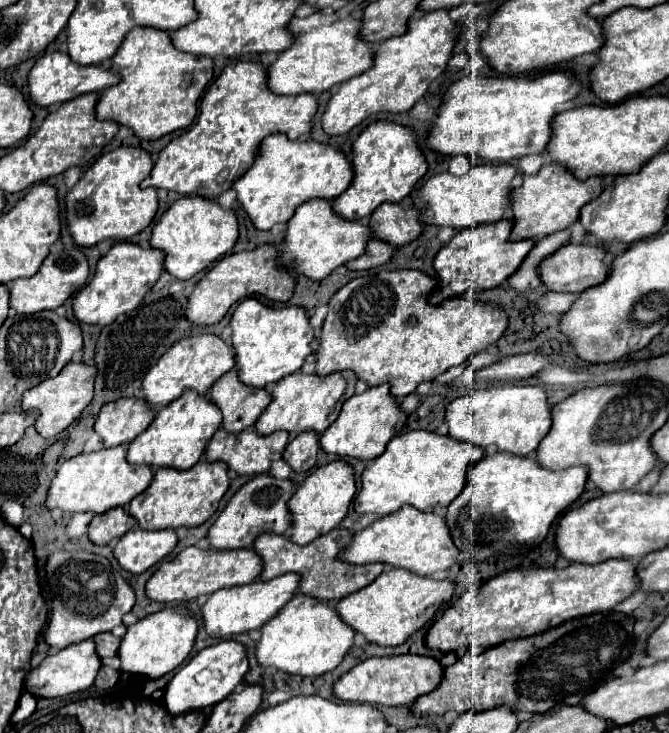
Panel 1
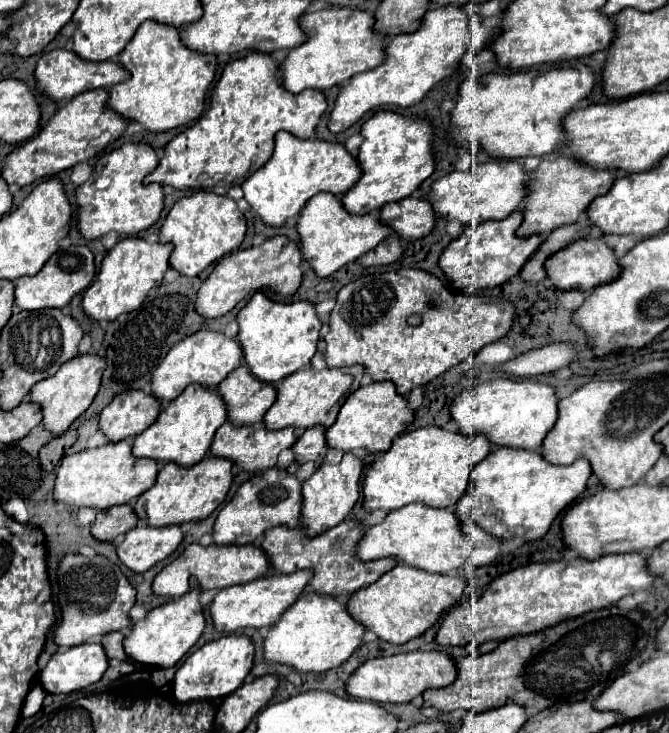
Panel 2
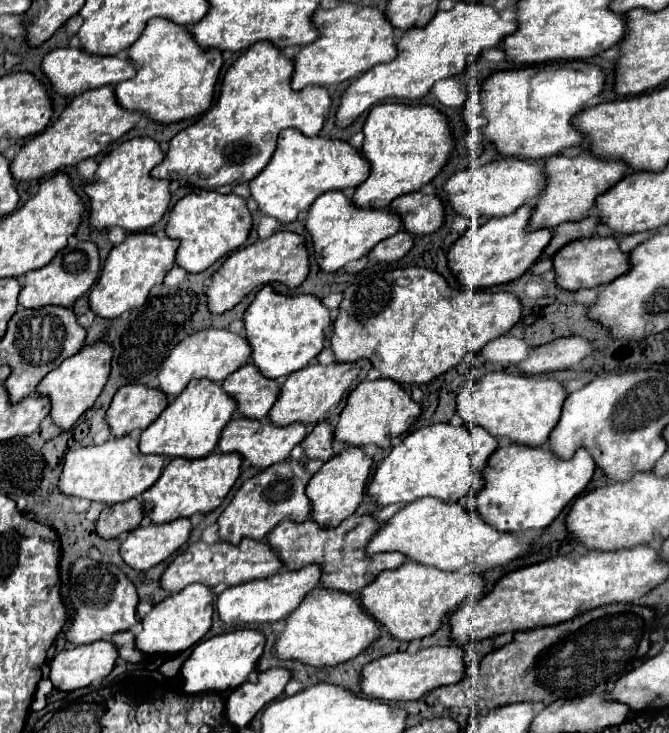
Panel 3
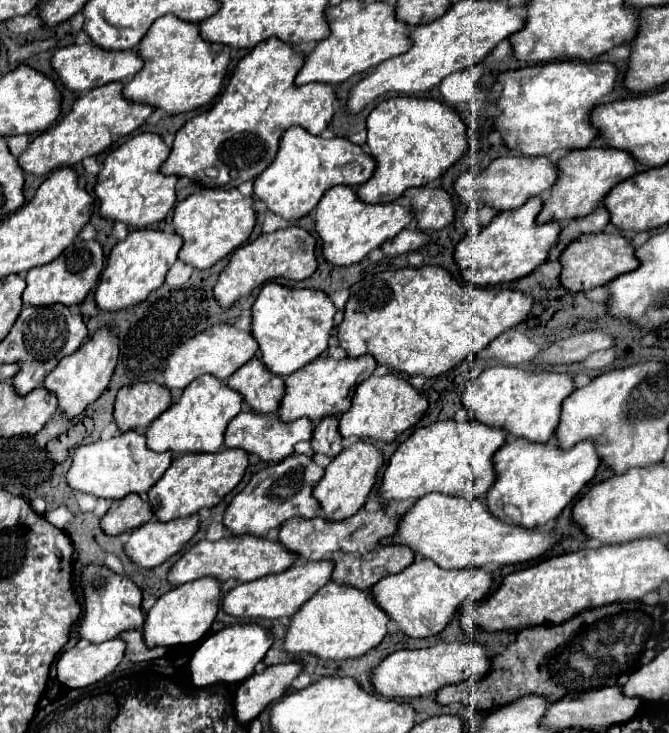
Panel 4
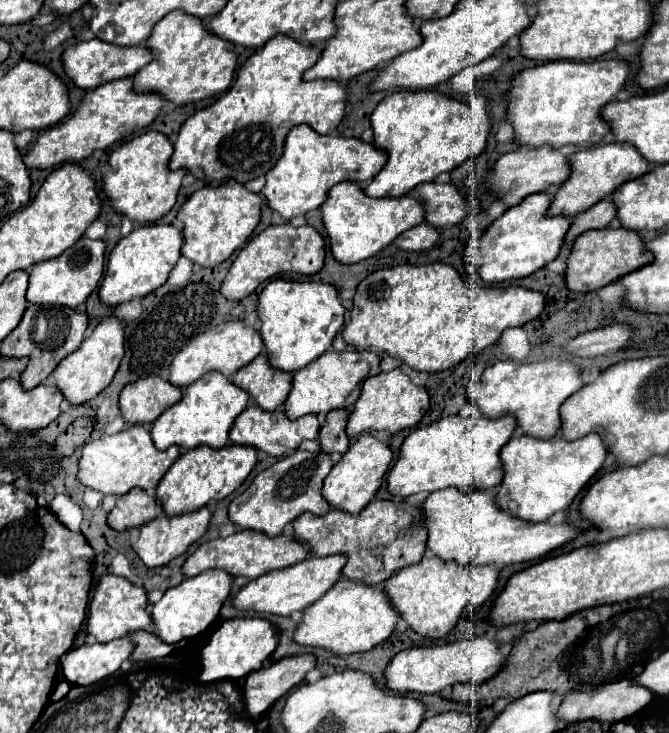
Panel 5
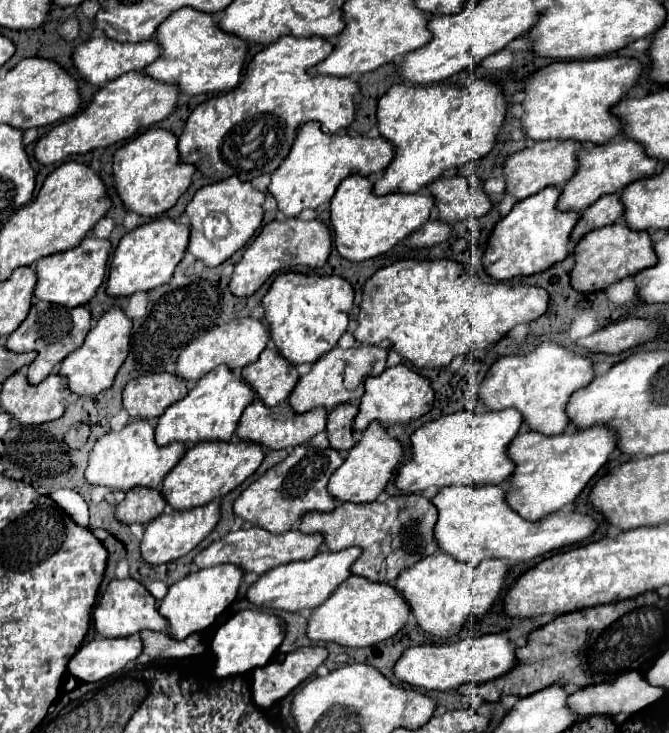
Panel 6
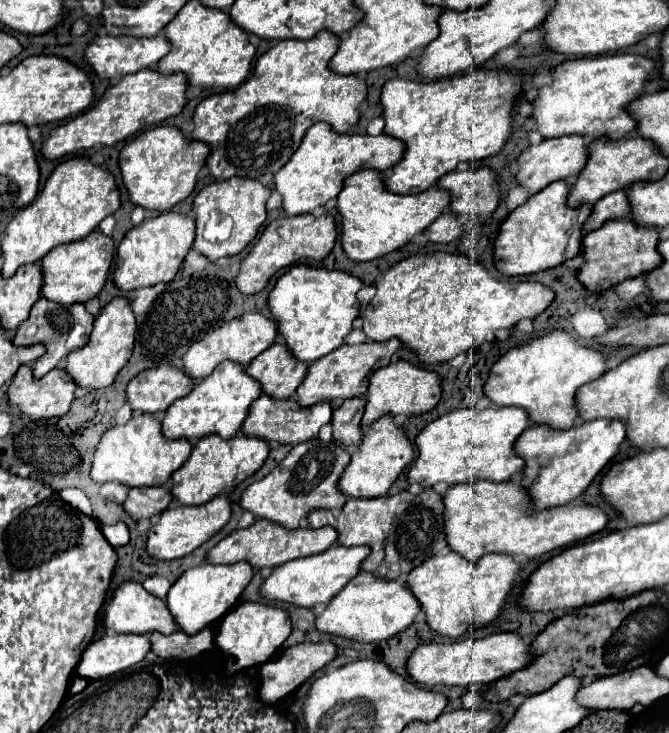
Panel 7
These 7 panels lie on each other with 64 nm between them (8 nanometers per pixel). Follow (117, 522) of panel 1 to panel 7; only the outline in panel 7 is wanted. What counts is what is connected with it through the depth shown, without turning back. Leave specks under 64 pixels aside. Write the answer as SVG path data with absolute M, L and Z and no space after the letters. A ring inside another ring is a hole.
M152 486L152 488L132 488L128 498L124 500L124 512L138 522L140 518L152 518L164 512L172 502L170 490L166 486Z

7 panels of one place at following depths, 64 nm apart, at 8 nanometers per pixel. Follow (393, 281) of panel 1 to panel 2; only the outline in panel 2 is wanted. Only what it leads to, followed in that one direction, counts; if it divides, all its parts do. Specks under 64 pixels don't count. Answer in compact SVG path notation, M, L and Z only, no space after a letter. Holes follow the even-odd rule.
M400 268L390 270L382 274L368 274L362 276L344 288L340 288L336 296L336 306L330 312L330 330L324 338L326 352L324 360L328 368L342 368L342 366L354 366L360 364L366 368L366 374L374 382L390 380L396 386L398 394L408 394L416 386L424 386L448 368L456 366L458 362L466 360L468 356L474 356L478 350L482 350L486 344L492 344L500 340L512 326L514 308L508 302L494 304L484 296L464 296L454 294L444 288L444 284L416 268ZM412 314L420 314L420 324L410 326L406 320Z

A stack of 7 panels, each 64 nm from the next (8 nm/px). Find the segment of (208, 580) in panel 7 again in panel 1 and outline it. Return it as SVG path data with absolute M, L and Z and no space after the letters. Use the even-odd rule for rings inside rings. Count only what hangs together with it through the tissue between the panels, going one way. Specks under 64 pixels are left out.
M178 606L178 608L166 608L156 614L150 614L126 628L126 634L118 648L118 658L120 658L118 670L132 674L132 676L158 680L164 674L178 668L186 660L186 656L190 654L194 646L196 632L198 632L196 620L190 616L186 608Z

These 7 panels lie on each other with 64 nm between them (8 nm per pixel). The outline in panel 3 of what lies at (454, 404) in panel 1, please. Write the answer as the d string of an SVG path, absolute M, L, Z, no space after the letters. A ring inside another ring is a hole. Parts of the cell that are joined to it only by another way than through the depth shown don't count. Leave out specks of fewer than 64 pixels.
M506 372L486 374L482 380L466 386L456 398L456 412L466 426L482 426L496 438L508 438L514 444L544 446L552 428L560 420L566 392L562 382L546 376L516 376Z

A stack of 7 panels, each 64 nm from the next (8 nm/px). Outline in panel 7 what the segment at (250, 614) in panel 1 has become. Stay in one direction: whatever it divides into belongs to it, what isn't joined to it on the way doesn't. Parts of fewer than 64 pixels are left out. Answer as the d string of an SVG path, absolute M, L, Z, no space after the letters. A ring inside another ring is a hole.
M332 544L328 550L310 556L310 558L300 558L300 560L290 560L278 568L272 570L272 574L262 582L260 586L260 596L266 598L268 602L284 602L284 604L294 604L298 608L314 608L318 604L326 604L346 580L354 578L358 574L358 564L366 558L366 548L362 546L350 546L342 548Z

